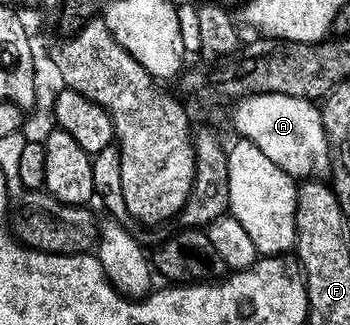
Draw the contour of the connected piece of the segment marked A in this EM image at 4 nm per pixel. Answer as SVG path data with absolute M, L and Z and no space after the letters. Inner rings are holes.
M257 93L244 96L234 106L231 120L239 131L238 135L257 146L288 175L323 178L330 173L331 144L323 129L323 114L318 103L286 94Z

